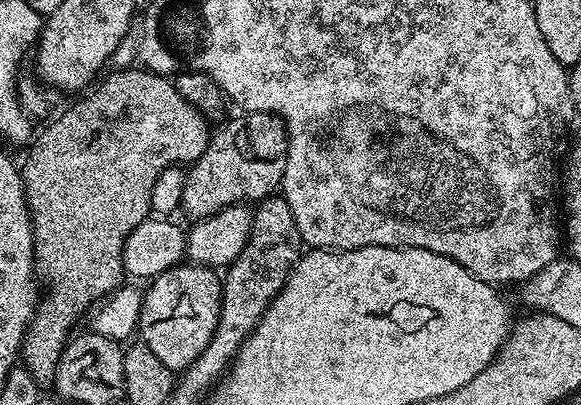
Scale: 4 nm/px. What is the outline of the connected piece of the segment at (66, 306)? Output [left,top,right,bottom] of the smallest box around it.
[21,67,213,383]

